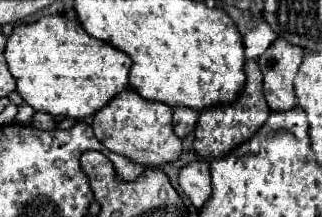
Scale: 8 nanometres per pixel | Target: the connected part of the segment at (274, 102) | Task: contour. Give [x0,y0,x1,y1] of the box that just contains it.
[257,38,303,110]

